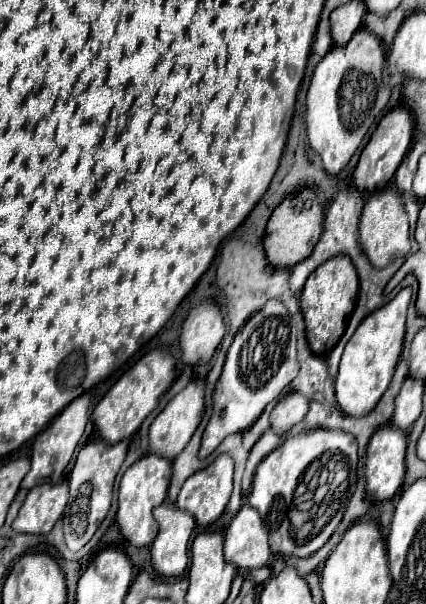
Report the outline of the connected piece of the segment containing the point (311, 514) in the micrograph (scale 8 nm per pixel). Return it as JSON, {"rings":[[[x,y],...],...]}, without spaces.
{"rings":[[[307,429],[297,435],[287,435],[283,445],[273,449],[257,467],[249,505],[255,507],[269,529],[269,545],[273,553],[281,555],[295,555],[295,557],[309,557],[317,549],[323,547],[323,543],[331,537],[335,527],[339,525],[343,517],[343,509],[347,501],[351,499],[357,483],[357,443],[351,433],[345,433],[341,429]]]}

